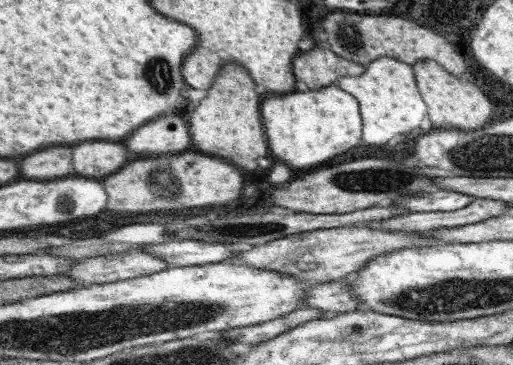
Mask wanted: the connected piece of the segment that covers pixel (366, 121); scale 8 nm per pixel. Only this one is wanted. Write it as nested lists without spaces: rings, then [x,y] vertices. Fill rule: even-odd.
[[[377,57],[364,66],[363,73],[356,76],[338,77],[335,84],[358,101],[363,145],[385,145],[389,141],[403,141],[413,138],[423,123],[427,108],[418,92],[412,66],[391,59]],[[401,135],[411,137],[397,139]]]

